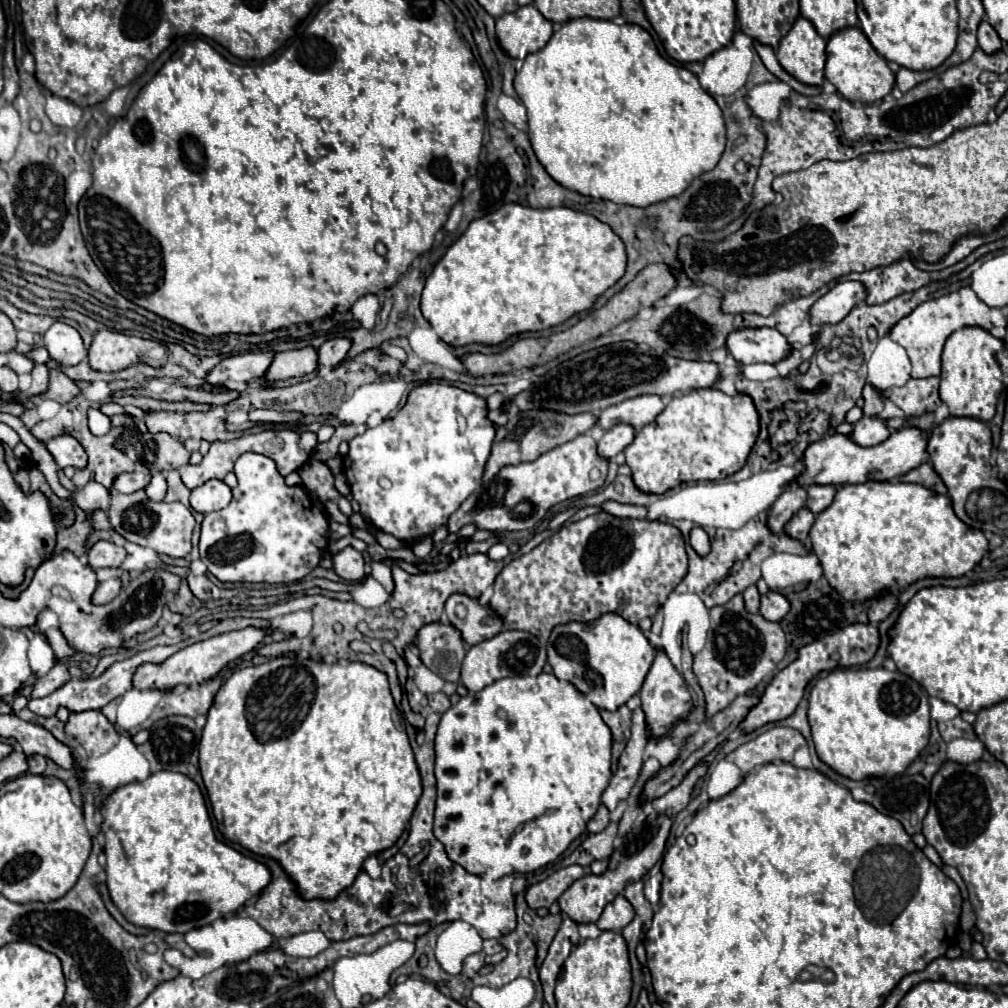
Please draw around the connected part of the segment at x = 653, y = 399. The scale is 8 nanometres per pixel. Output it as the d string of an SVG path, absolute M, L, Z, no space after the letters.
M642 394L642 396L634 396L628 398L620 404L614 404L606 410L600 412L600 420L598 424L602 428L612 428L614 424L620 422L628 422L630 426L634 426L636 430L646 426L648 422L654 422L654 418L664 410L662 398L656 394Z

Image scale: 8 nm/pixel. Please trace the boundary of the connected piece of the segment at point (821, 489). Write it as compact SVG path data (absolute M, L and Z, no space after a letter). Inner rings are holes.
M812 484L812 486L808 488L808 502L806 502L806 506L808 506L814 514L820 514L820 510L824 510L824 508L828 508L828 506L832 504L834 494L836 494L836 488L830 486L830 484L826 484L826 486L822 486L822 484Z

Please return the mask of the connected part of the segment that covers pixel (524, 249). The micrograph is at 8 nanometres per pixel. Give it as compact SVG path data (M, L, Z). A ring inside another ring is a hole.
M508 202L504 206L500 206L498 210L472 220L468 230L446 250L446 254L440 258L440 262L434 266L432 274L426 278L426 286L422 290L422 300L420 300L420 310L424 314L424 318L430 322L430 326L434 328L434 332L450 346L466 346L472 342L480 342L480 344L500 344L504 340L508 340L512 334L518 332L536 332L536 330L546 330L552 326L558 326L562 322L566 322L572 314L584 312L588 310L598 294L602 294L606 288L614 286L618 278L622 278L626 268L626 250L622 240L612 232L612 228L604 222L600 222L598 218L594 218L592 214L584 214L584 212L576 212L572 208L532 208L532 206L522 206L518 202Z

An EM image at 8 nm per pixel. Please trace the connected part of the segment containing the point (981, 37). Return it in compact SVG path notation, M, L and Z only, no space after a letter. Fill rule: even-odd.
M982 20L978 26L978 46L982 50L988 50L988 54L992 54L992 50L1000 50L1000 46L1002 46L1000 36L986 20Z

